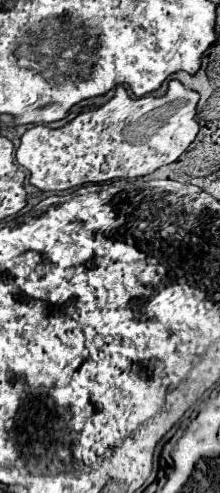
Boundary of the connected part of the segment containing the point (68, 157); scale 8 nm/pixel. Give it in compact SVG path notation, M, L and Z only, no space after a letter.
M171 81L165 97L141 97L131 99L124 86L116 87L115 97L103 107L83 109L65 127L51 129L47 125L35 125L21 137L21 147L17 149L17 163L29 171L29 183L41 191L67 191L85 183L105 183L115 179L135 179L153 173L155 169L177 161L199 133L197 115L199 95L185 89L179 81Z

